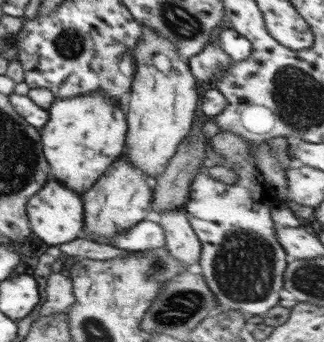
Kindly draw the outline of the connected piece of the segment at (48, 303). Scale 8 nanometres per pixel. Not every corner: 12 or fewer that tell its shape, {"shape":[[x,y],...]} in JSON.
{"shape":[[49,274],[40,317],[66,313],[75,302],[70,276]]}

